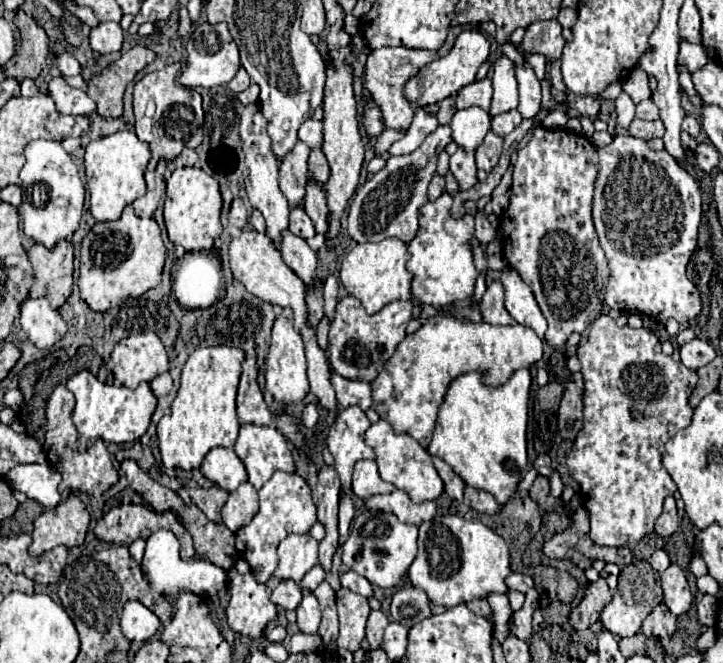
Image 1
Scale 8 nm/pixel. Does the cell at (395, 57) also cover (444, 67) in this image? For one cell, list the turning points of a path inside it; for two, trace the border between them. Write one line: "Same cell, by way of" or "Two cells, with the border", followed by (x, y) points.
Two cells, with the border (414, 106), (405, 98), (405, 84), (411, 78), (414, 78), (414, 75), (417, 75), (423, 66), (427, 66), (427, 64), (442, 57), (443, 52)

